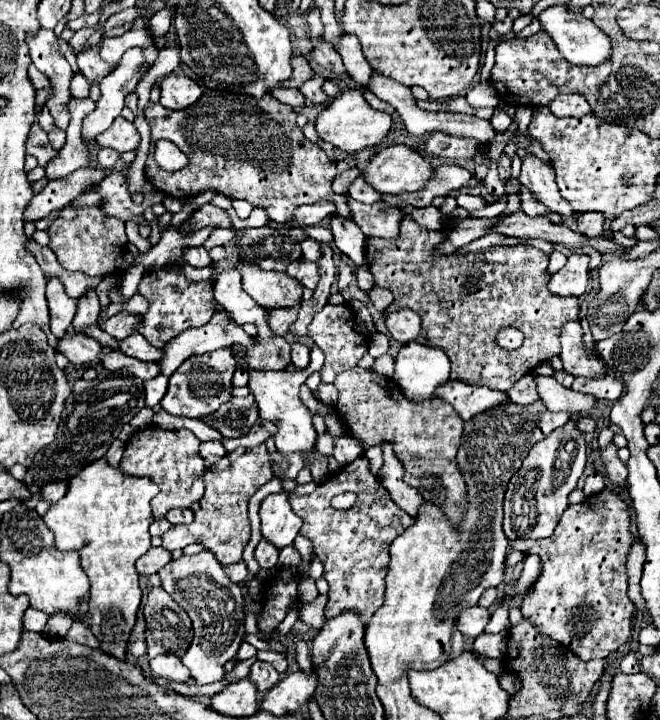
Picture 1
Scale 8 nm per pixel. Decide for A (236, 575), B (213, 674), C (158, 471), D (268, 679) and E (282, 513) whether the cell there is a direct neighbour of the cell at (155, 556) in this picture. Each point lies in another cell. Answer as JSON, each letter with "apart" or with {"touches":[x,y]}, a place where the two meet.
{"A":"apart","B":{"touches":[164,565]},"C":"apart","D":"apart","E":"apart"}

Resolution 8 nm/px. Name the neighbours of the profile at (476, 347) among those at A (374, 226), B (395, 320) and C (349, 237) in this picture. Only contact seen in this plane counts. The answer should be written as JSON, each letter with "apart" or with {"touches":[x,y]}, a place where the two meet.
{"A":{"touches":[389,239]},"B":{"touches":[414,312]},"C":{"touches":[365,251]}}

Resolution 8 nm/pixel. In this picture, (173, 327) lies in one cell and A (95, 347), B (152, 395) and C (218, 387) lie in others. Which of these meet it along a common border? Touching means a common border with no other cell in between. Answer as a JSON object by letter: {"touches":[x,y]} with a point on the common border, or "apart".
{"A":"apart","B":"apart","C":"apart"}

